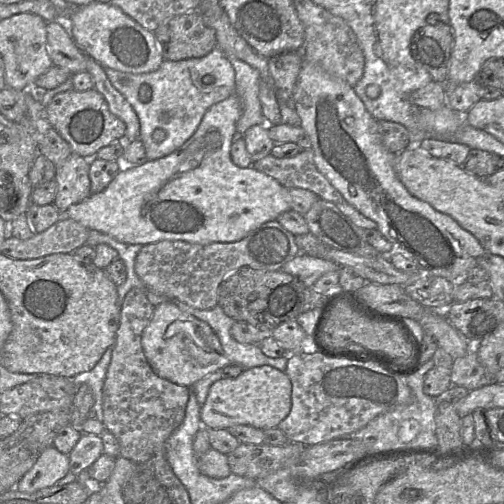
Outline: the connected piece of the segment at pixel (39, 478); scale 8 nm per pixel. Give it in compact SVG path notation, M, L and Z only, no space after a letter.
M49 446L38 456L32 468L18 481L15 488L20 492L33 493L57 484L69 471L68 455Z

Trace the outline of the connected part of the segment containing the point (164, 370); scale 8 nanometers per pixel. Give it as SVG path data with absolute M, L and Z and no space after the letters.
M169 302L155 307L142 334L142 347L149 364L159 377L187 388L230 365L218 336L209 324L182 312Z

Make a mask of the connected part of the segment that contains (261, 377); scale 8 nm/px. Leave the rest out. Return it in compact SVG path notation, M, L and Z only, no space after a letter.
M258 366L244 371L236 378L215 382L200 408L200 419L206 429L228 429L248 425L261 430L277 428L289 415L292 406L292 383L286 372L271 366Z

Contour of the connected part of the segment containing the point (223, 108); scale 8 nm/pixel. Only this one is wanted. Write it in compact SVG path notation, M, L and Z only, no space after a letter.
M234 93L207 110L196 132L178 150L138 166L125 165L102 192L70 206L63 216L119 242L139 245L162 240L193 244L237 242L264 223L277 220L280 214L291 210L287 188L252 166L241 168L231 160L230 150L240 115L240 100Z

